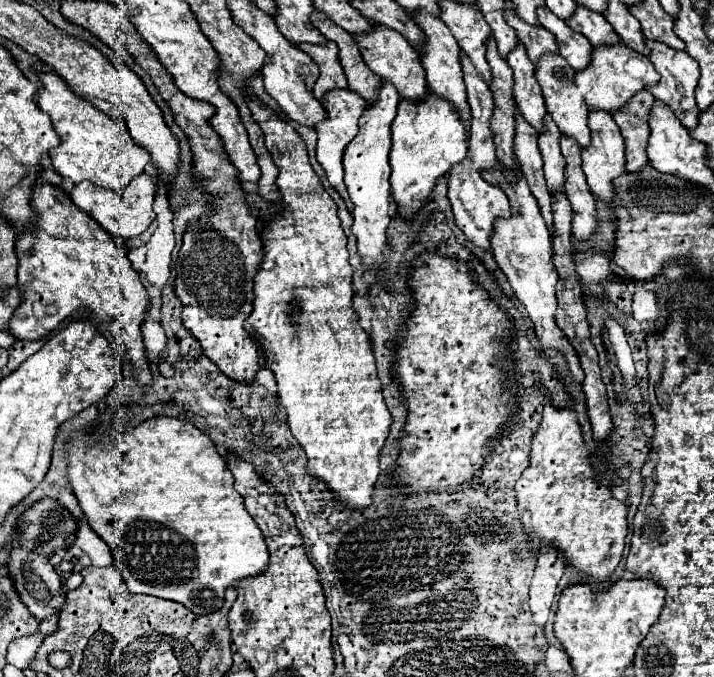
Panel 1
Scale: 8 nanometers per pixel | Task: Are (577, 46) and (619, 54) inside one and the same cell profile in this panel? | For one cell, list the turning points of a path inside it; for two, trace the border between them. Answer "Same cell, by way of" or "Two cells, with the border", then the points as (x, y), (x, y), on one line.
Two cells, with the border (576, 72), (582, 71), (590, 65), (591, 51), (593, 50), (593, 47)

